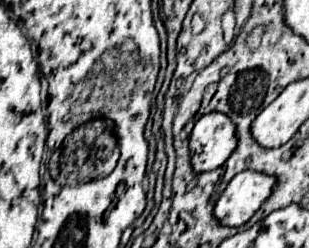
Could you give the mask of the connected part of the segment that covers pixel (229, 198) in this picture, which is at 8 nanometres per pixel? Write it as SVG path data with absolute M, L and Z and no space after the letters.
M258 171L236 173L214 205L214 217L220 225L242 227L272 195L276 179Z

